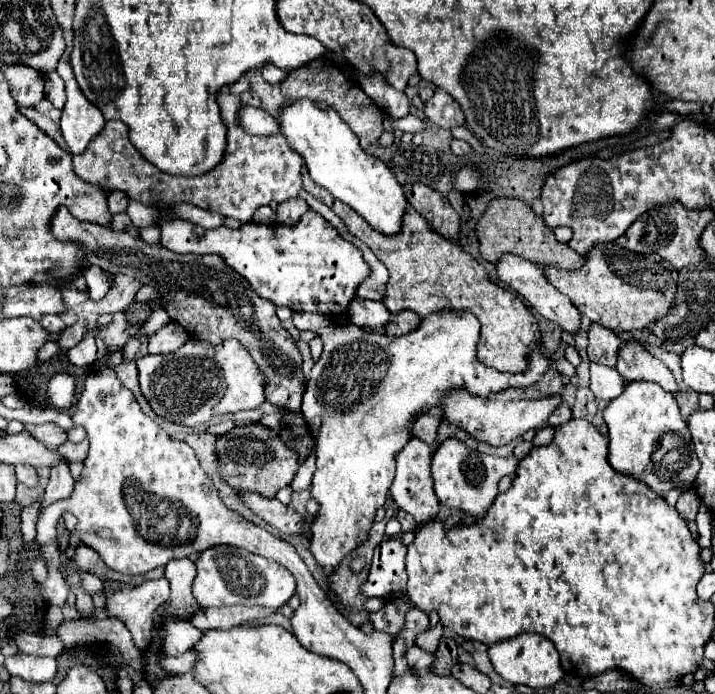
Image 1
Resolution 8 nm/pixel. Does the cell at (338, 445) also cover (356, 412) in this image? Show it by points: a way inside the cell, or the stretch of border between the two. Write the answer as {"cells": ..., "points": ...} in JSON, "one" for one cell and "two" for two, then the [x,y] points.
{"cells":"one","points":[[355,432]]}

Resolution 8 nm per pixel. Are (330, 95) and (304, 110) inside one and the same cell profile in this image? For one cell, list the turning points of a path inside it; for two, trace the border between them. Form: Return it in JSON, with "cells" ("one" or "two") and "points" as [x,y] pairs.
{"cells":"two","points":[[285,105],[289,106],[291,103],[301,99],[323,102],[341,116],[341,119],[349,125],[360,141]]}

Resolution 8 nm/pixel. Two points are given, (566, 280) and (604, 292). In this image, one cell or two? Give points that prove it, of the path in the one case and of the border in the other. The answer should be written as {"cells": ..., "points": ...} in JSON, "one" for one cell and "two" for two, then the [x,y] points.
{"cells":"one","points":[[591,298]]}

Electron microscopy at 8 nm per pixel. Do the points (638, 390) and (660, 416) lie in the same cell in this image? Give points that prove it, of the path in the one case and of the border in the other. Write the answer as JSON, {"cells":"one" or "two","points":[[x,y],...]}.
{"cells":"one","points":[[643,405]]}

